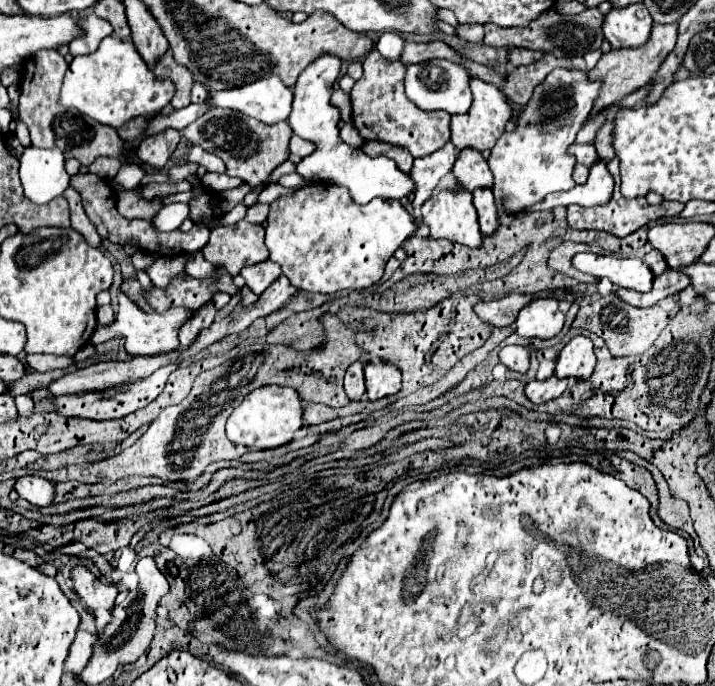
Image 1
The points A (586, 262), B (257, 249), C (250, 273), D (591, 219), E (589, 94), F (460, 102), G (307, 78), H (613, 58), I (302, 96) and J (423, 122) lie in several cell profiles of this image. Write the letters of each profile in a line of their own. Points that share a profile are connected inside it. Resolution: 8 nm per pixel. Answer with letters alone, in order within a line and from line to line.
A
B
C
D
E
F
G I
H
J

